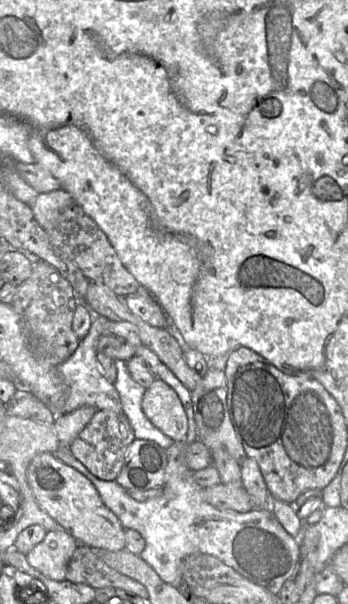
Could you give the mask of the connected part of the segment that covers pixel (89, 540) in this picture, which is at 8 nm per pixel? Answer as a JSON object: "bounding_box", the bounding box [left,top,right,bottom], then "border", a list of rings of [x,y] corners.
{"bounding_box":[27,453,125,549],"border":[[[52,453],[36,455],[28,465],[27,479],[38,505],[59,523],[80,545],[92,549],[125,549],[125,529],[102,502],[94,485],[80,472]]]}

